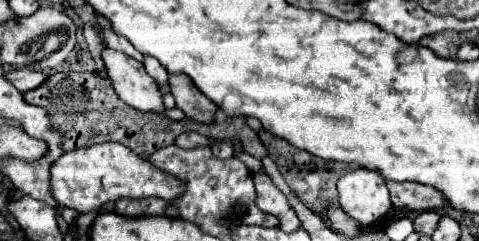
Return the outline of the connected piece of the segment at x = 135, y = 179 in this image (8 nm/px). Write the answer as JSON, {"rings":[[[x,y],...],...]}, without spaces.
{"rings":[[[104,142],[104,144],[94,144],[88,148],[64,152],[50,168],[50,188],[54,200],[60,206],[72,208],[78,214],[98,212],[102,204],[116,202],[118,198],[156,196],[166,202],[172,202],[184,192],[180,180],[154,168],[148,160],[136,156],[130,148],[118,142]]]}

